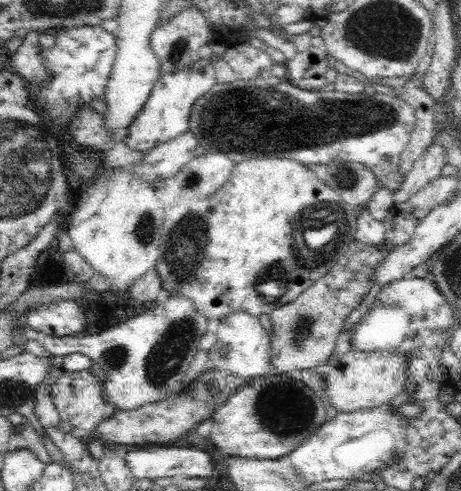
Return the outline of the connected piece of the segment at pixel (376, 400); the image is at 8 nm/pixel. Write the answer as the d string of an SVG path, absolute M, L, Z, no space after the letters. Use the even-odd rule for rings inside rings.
M392 350L374 351L366 353L364 351L350 351L341 354L339 357L330 360L326 373L327 392L330 403L334 409L340 412L352 412L361 408L376 408L382 404L390 403L391 400L405 390L406 370L408 366L408 357L404 353L396 353Z

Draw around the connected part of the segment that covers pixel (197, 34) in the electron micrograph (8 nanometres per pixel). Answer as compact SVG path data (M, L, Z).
M188 5L182 12L171 16L151 34L151 48L160 61L160 78L163 74L192 66L199 59L198 52L210 41L210 27L198 7Z

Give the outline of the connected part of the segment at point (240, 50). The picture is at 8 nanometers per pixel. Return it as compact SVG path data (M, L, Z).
M232 44L222 55L233 70L235 79L252 80L259 77L261 70L269 70L274 61L266 51L248 45Z

